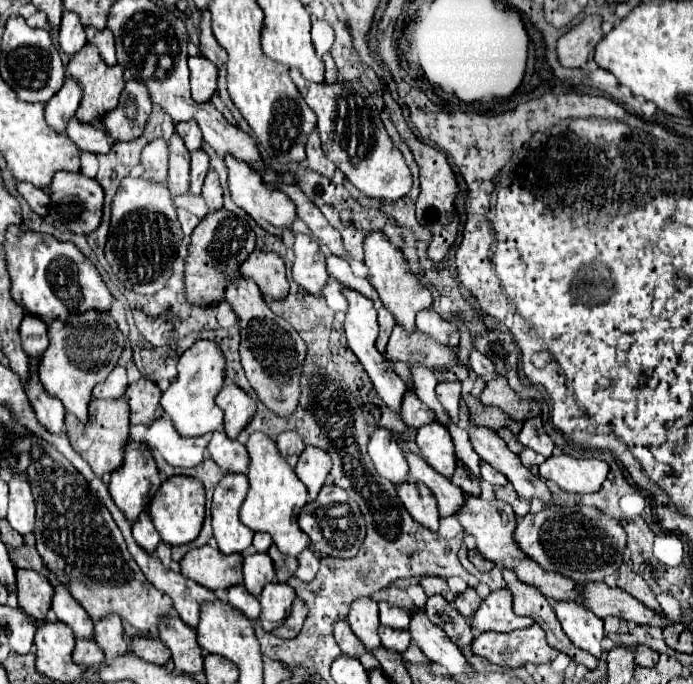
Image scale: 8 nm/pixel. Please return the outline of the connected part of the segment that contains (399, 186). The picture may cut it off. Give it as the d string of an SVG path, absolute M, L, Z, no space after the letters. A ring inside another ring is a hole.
M290 68L290 78L302 94L304 102L318 116L318 134L322 150L330 162L350 180L362 194L376 198L382 204L396 202L406 196L412 188L412 174L400 154L392 144L378 110L368 94L368 90L358 82L336 82L336 84L310 84L302 80L296 68Z

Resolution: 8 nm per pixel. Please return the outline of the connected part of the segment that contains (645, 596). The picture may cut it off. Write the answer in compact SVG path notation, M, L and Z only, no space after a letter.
M634 572L620 574L620 578L616 580L616 586L624 588L630 596L634 596L634 598L636 598L636 600L640 600L640 602L644 602L644 606L648 606L650 610L654 608L656 612L660 612L660 614L662 614L660 604L656 602L656 598L654 598L652 590L650 590L650 588L648 588L648 584L642 580L642 576L638 576L638 574L634 574Z

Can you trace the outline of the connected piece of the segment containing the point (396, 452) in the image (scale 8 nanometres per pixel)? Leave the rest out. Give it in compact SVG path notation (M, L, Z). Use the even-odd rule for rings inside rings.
M376 428L368 442L368 454L376 466L376 472L392 484L408 482L408 464L404 452L390 438L390 432Z

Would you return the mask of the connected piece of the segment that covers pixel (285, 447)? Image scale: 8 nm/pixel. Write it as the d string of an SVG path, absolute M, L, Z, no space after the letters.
M282 432L282 434L276 438L276 446L278 446L282 458L294 468L296 462L298 462L298 456L300 456L302 450L304 450L302 438L300 438L296 432Z

